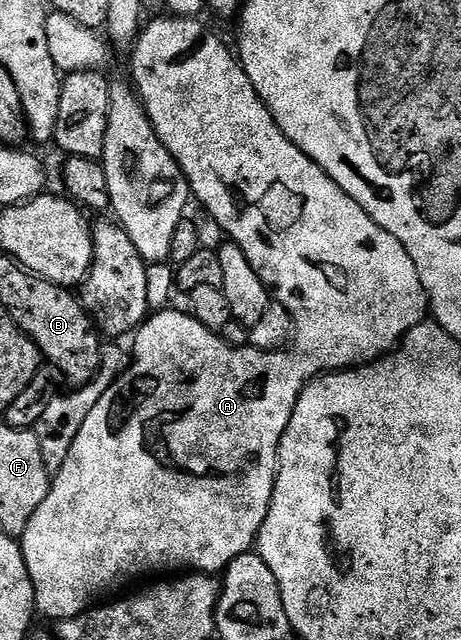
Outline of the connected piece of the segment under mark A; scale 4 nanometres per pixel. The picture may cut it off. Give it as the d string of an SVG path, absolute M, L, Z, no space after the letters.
M158 16L153 20L147 21L141 27L141 33L137 37L137 41L132 46L134 55L130 58L130 74L132 79L133 89L136 91L138 98L141 99L141 104L146 110L147 118L151 122L152 128L156 132L156 136L163 142L164 148L173 156L176 164L181 168L183 176L189 182L191 195L196 199L205 213L210 214L215 218L223 230L225 237L231 242L235 242L242 249L244 256L248 256L248 264L252 264L252 272L256 272L256 276L260 276L260 280L266 285L270 291L273 301L279 302L285 308L294 321L294 333L292 335L292 347L283 348L277 352L267 352L265 350L256 350L253 348L238 348L235 354L217 354L214 350L198 350L198 334L200 330L193 321L185 320L186 322L177 322L174 318L165 318L162 314L151 313L146 321L141 326L137 327L134 338L134 350L132 346L132 357L129 359L128 365L123 370L122 375L110 385L108 392L104 392L104 396L100 396L100 400L96 400L96 408L92 408L92 412L88 412L88 420L84 420L84 424L80 424L80 432L76 432L76 440L72 440L72 448L68 452L68 456L64 460L64 464L53 475L50 483L50 491L44 500L44 504L40 504L40 508L36 508L36 516L32 516L32 520L28 520L28 528L22 534L20 545L22 547L22 555L24 556L24 564L28 568L28 576L30 583L34 589L34 604L39 615L43 614L46 618L54 618L55 623L64 622L68 618L74 618L77 614L83 614L85 610L91 609L92 603L101 596L105 590L113 588L117 582L122 582L125 578L134 578L137 574L150 574L153 570L170 570L166 572L197 572L199 574L217 575L219 572L225 571L227 566L232 564L232 560L236 560L242 554L249 554L255 549L258 541L258 533L264 524L264 520L268 516L268 508L272 500L272 492L274 491L274 481L278 475L278 449L280 448L280 440L284 436L284 432L288 428L288 420L292 420L292 412L296 408L296 400L300 400L300 396L304 392L304 388L309 386L315 378L335 370L352 370L355 366L364 366L368 362L375 362L377 358L383 354L389 354L395 346L401 342L402 338L412 328L416 328L416 324L420 324L427 317L428 303L426 293L420 284L420 276L416 264L412 264L412 256L408 256L408 252L404 252L404 244L400 244L400 240L396 240L396 236L392 236L388 232L384 232L384 228L380 228L380 224L376 224L376 220L372 220L372 216L368 216L368 212L364 212L364 208L360 208L360 204L356 204L356 200L352 200L352 196L348 196L348 192L344 192L344 188L340 188L340 184L333 182L328 175L304 152L300 152L300 148L296 148L296 144L292 144L292 140L288 140L288 136L284 136L284 132L280 132L280 128L276 124L276 120L272 116L272 112L268 112L268 108L264 104L264 100L260 100L260 96L256 92L256 88L252 88L252 80L248 80L248 76L244 72L241 61L236 57L235 51L230 50L205 26L204 23L198 22L197 17L179 18L177 16Z

